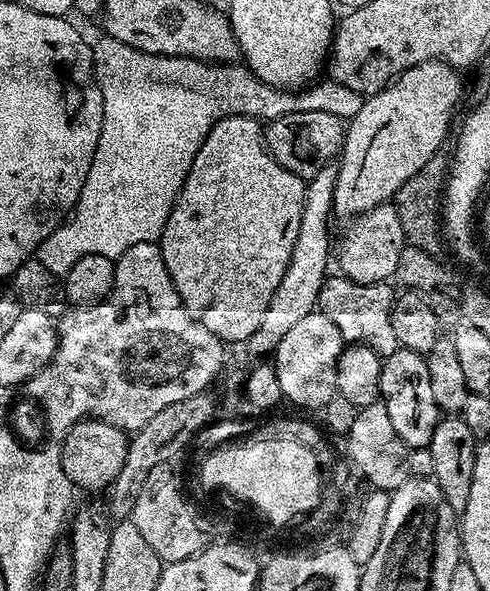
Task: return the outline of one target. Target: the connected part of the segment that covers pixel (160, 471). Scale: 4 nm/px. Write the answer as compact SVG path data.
M177 459L165 460L160 462L160 466L152 469L152 474L148 474L144 487L140 489L140 495L136 498L136 506L130 516L136 530L140 530L140 535L147 540L148 546L156 550L163 565L184 562L184 558L192 558L208 546L199 512L183 500L188 492L188 486L182 481L182 468L178 463Z

